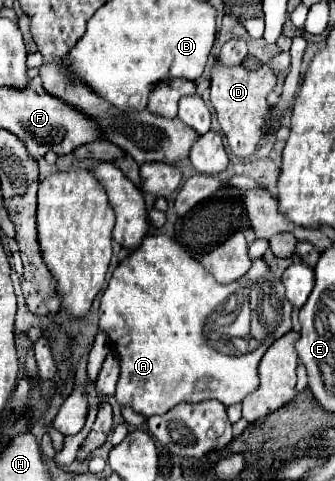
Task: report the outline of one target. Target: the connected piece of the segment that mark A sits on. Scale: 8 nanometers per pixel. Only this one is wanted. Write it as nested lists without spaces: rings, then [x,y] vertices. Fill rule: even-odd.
[[[151,235],[113,271],[99,305],[99,329],[107,335],[113,353],[119,351],[121,373],[115,391],[119,407],[131,407],[135,413],[151,417],[167,413],[177,403],[203,399],[217,399],[227,407],[241,403],[259,387],[257,365],[263,353],[273,341],[291,331],[291,305],[285,299],[281,281],[263,261],[255,261],[239,281],[221,285],[179,243],[165,235]],[[251,341],[255,341],[255,349],[251,349]]]

